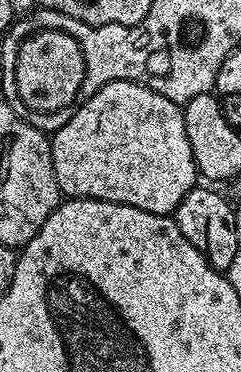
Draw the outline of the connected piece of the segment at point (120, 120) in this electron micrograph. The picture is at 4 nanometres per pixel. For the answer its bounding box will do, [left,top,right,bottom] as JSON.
[51,82,199,215]

